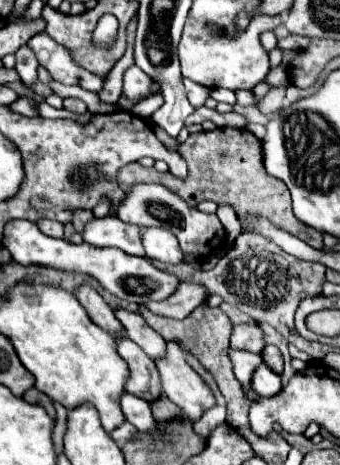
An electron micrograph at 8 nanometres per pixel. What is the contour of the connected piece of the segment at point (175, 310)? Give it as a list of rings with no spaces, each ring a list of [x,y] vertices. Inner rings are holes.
[[[183,282],[177,292],[163,300],[163,302],[147,302],[147,308],[157,316],[167,318],[187,318],[195,308],[203,306],[209,298],[209,290],[201,288],[201,284],[195,282]]]

